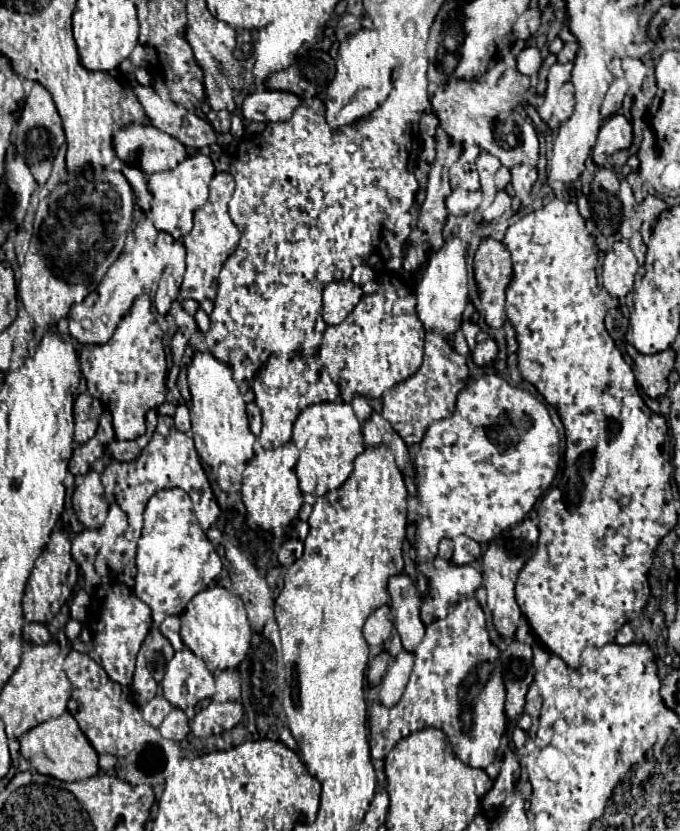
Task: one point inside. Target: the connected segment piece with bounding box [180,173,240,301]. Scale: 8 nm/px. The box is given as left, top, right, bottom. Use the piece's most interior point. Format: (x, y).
(213, 237)

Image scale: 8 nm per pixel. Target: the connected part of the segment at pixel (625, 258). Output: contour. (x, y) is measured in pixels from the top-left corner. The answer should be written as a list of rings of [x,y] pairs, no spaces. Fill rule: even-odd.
[[[626,239],[616,241],[614,247],[604,255],[602,277],[600,277],[602,289],[612,297],[624,299],[626,293],[633,288],[636,269],[638,265]]]

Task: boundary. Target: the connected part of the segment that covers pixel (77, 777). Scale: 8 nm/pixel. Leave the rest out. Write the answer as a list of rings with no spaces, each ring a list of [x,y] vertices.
[[[68,711],[40,723],[40,727],[32,727],[28,735],[22,735],[20,751],[38,773],[52,775],[60,781],[82,781],[98,773],[98,753],[80,733],[74,717]]]

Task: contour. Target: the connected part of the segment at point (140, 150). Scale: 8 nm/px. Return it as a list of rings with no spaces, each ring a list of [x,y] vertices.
[[[132,125],[116,131],[112,149],[120,161],[136,159],[136,165],[146,176],[156,171],[170,171],[186,159],[186,147],[154,125]]]

